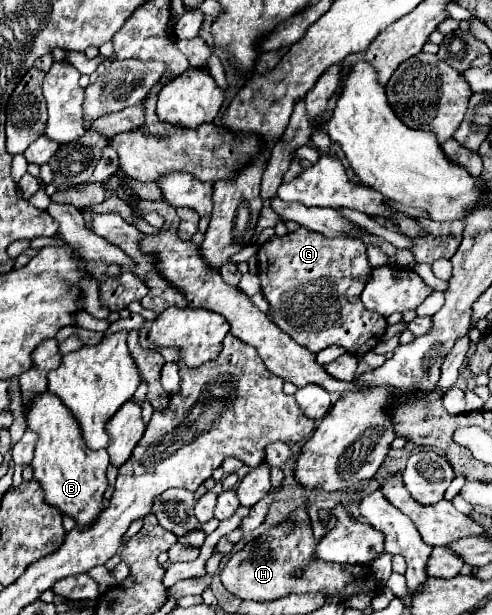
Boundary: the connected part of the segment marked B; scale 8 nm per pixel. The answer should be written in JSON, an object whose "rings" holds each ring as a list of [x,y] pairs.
{"rings":[[[44,392],[42,396],[28,406],[28,428],[34,430],[40,438],[34,450],[34,460],[30,462],[36,482],[40,482],[44,500],[58,508],[64,516],[70,516],[76,522],[76,528],[90,528],[102,512],[102,496],[108,488],[106,466],[110,464],[106,450],[88,450],[82,438],[82,432],[74,416],[64,408],[58,396]]]}

